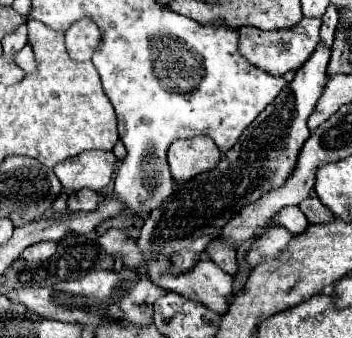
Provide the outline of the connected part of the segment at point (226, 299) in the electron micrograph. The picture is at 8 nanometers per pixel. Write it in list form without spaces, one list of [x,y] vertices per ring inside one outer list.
[[[162,258],[162,260],[154,260],[148,264],[148,274],[150,278],[162,286],[164,290],[172,290],[172,292],[178,292],[190,300],[196,300],[200,304],[204,304],[206,308],[218,312],[218,314],[224,314],[232,302],[232,276],[226,274],[224,270],[220,270],[212,260],[200,260],[188,274],[180,274],[180,276],[172,276],[168,272],[168,260]]]

